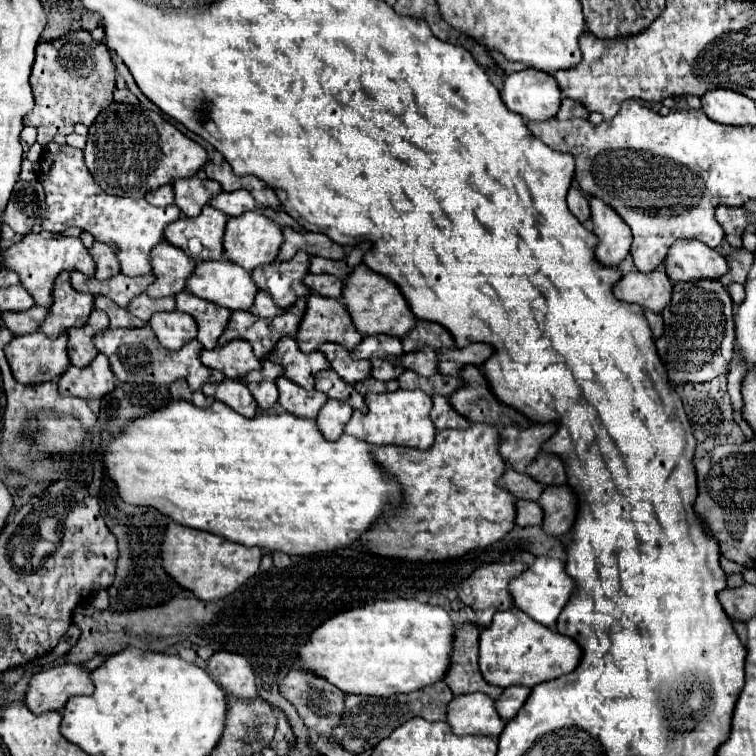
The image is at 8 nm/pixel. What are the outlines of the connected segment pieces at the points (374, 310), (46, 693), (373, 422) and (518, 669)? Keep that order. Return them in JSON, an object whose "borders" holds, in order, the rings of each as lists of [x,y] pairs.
{"borders":[[[[364,263],[354,267],[350,277],[346,279],[342,303],[348,305],[350,317],[362,335],[386,333],[386,335],[394,335],[394,337],[404,337],[416,325],[416,317],[414,317],[412,309],[408,307],[404,295],[400,293],[400,289],[396,287],[396,283],[392,283],[388,277],[372,271]]],[[[64,663],[36,673],[26,691],[26,705],[34,713],[64,709],[72,695],[92,695],[92,671],[80,663]]],[[[398,389],[394,393],[368,393],[366,395],[368,413],[354,411],[352,419],[344,427],[346,435],[354,435],[372,445],[406,445],[416,449],[428,449],[434,443],[436,427],[430,421],[432,399],[424,391],[404,391]]],[[[518,607],[496,613],[492,625],[480,633],[480,671],[482,677],[502,689],[510,685],[534,687],[538,683],[556,679],[576,669],[582,657],[582,649],[572,637],[560,635],[542,623],[530,619]]]]}

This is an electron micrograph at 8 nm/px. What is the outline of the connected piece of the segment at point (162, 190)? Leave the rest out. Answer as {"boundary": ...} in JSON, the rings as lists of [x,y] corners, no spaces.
{"boundary":[[[162,185],[150,193],[146,193],[146,201],[154,207],[166,207],[174,203],[174,193],[172,193],[172,185]]]}

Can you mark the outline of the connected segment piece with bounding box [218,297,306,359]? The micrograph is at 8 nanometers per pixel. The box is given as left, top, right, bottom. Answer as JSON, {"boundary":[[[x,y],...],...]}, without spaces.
{"boundary":[[[304,297],[298,299],[292,307],[288,307],[282,315],[274,317],[272,321],[262,319],[262,317],[254,317],[248,311],[234,311],[218,345],[226,345],[232,339],[244,339],[252,345],[256,357],[264,359],[272,353],[274,345],[284,335],[290,335],[290,337],[296,335],[304,313],[306,313],[306,299]]]}

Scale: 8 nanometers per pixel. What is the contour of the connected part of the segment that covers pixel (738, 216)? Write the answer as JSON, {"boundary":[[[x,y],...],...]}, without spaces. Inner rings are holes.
{"boundary":[[[724,207],[716,209],[716,219],[722,225],[726,239],[732,247],[742,247],[742,231],[746,229],[746,211],[742,207]]]}

